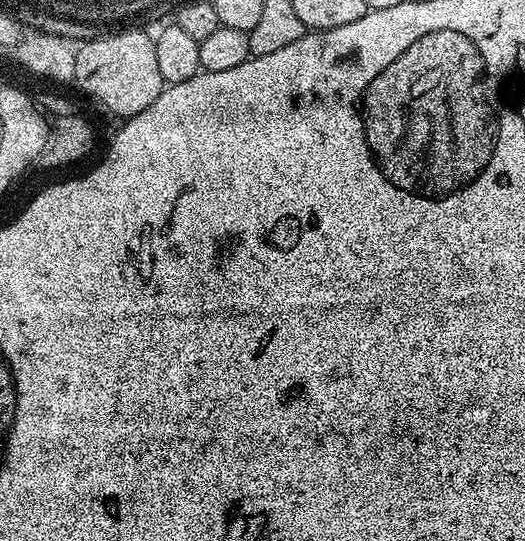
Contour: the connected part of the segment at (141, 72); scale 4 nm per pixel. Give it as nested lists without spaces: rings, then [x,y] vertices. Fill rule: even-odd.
[[[120,29],[105,34],[97,43],[81,51],[73,76],[75,86],[80,86],[93,99],[93,104],[108,101],[103,110],[116,117],[131,117],[142,113],[142,109],[150,109],[150,105],[158,101],[166,86],[162,73],[158,73],[158,57],[154,54],[155,38],[144,31],[128,30],[130,29]],[[104,97],[116,99],[113,111],[114,99]]]

